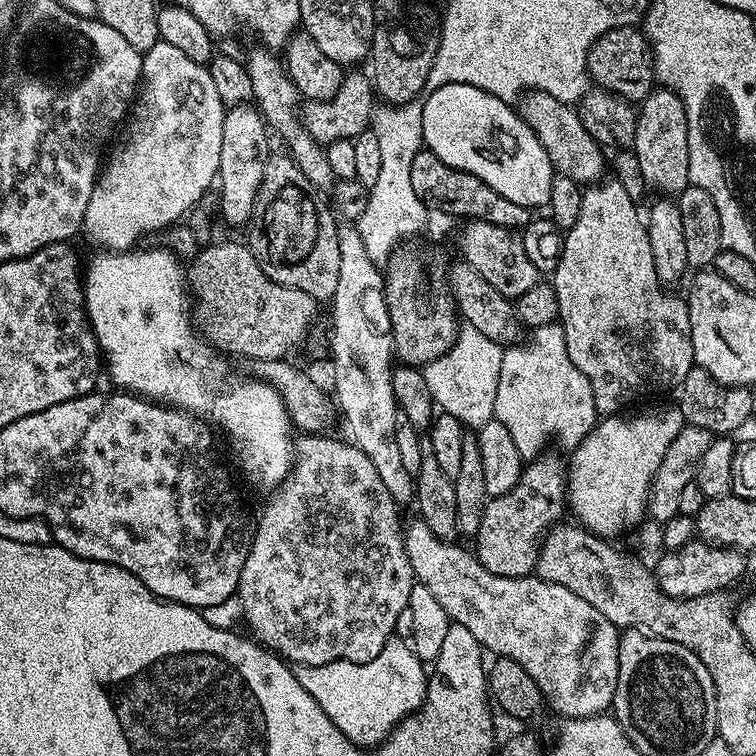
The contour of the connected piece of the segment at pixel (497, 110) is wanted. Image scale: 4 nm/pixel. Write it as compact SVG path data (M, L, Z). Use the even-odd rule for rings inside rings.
M443 84L423 97L422 134L424 148L438 154L446 166L477 176L482 184L498 190L511 204L538 210L550 202L554 175L550 158L534 130L530 130L509 101L478 90L478 86Z

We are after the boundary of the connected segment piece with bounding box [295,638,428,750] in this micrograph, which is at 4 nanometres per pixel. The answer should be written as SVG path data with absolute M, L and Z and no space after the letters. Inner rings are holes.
M399 638L388 640L382 646L382 654L365 664L339 660L317 668L300 666L295 674L302 682L302 690L322 706L326 718L338 726L347 740L364 750L387 740L392 729L423 704L428 691L425 665Z

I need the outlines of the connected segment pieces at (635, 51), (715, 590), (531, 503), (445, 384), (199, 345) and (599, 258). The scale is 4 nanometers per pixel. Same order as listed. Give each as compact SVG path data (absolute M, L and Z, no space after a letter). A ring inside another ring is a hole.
M639 27L615 28L599 36L588 51L588 74L591 83L605 88L629 102L645 100L654 91L656 65L652 62L652 46Z
M699 538L689 541L676 551L665 551L665 555L654 564L654 575L658 586L667 596L679 600L695 596L710 596L723 593L744 572L745 553L738 548L710 544Z
M540 454L521 472L518 482L506 494L489 499L486 510L482 514L482 526L478 526L478 534L474 537L474 555L480 559L482 566L490 570L490 574L502 578L518 578L535 573L536 562L540 558L540 546L546 533L553 526L561 523L560 515L566 512L566 493L568 491L568 474L565 461L556 456Z
M467 326L459 329L452 348L436 360L423 365L426 386L432 395L433 405L440 412L458 418L468 430L479 430L494 419L494 398L498 394L498 374L502 374L504 348L486 334Z
M148 248L145 252L100 250L89 264L87 261L82 276L84 307L96 343L100 345L107 375L109 372L113 382L120 387L117 389L125 393L190 412L211 422L217 429L220 427L228 435L228 444L245 478L256 488L275 490L288 476L294 455L294 429L284 399L264 380L239 380L236 376L228 376L225 357L201 338L194 327L185 265L184 268L180 265L183 263L175 252L164 248Z
M613 178L585 187L578 222L564 232L562 258L550 274L558 298L558 323L564 329L566 354L570 354L570 362L590 382L594 406L601 417L623 413L627 409L624 407L639 396L679 389L682 378L690 374L696 363L687 299L664 293L667 291L661 285L658 270L654 270L648 230L638 209L622 183Z

